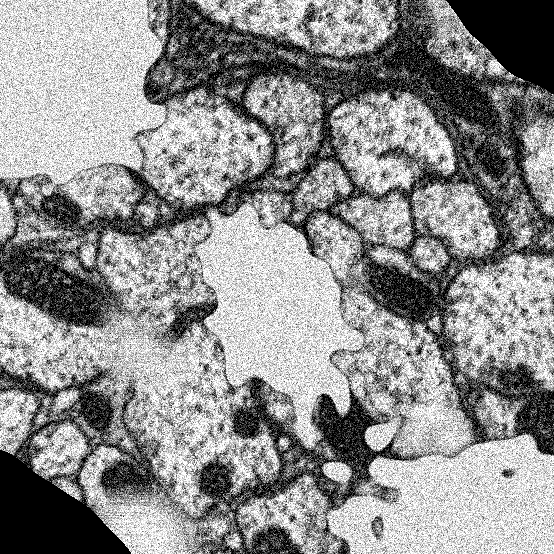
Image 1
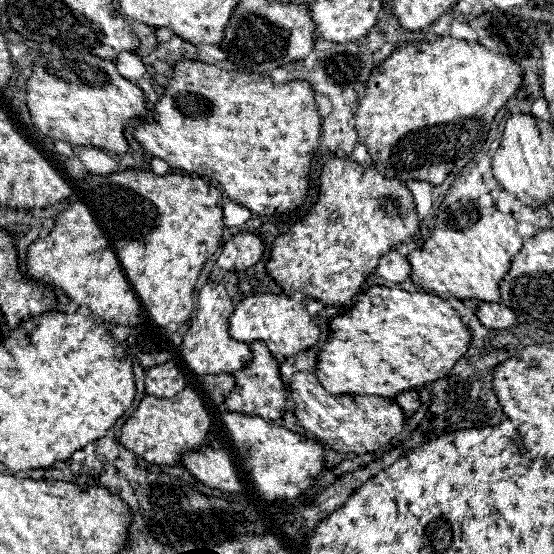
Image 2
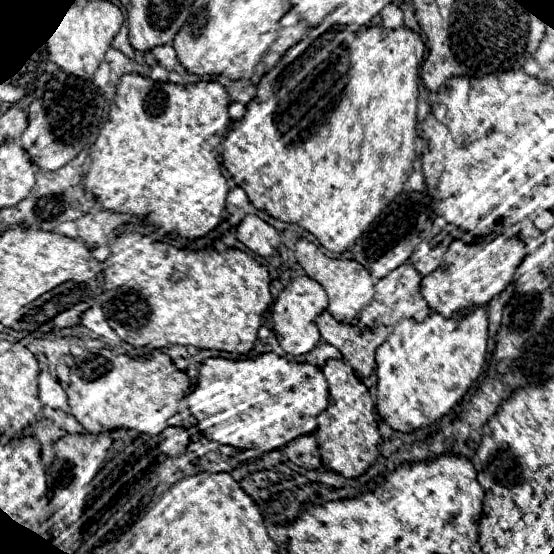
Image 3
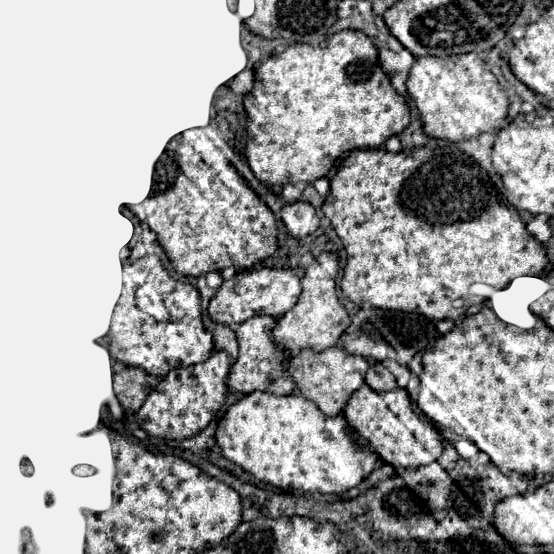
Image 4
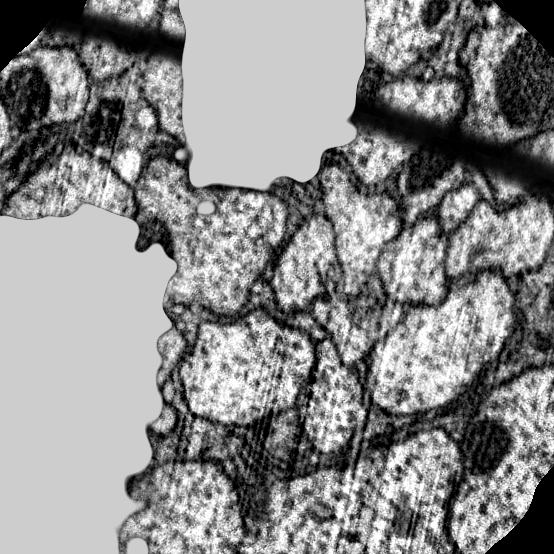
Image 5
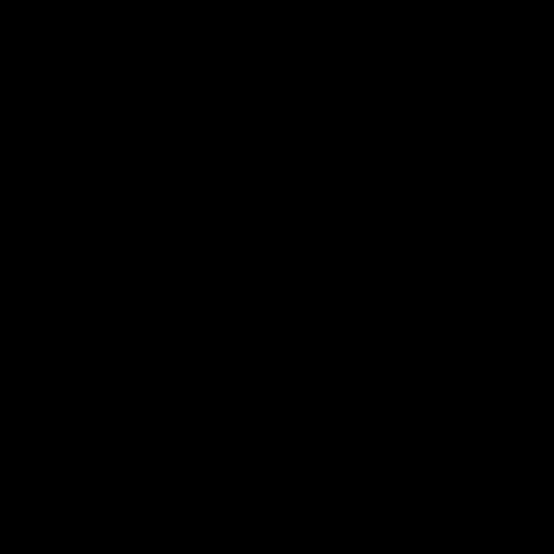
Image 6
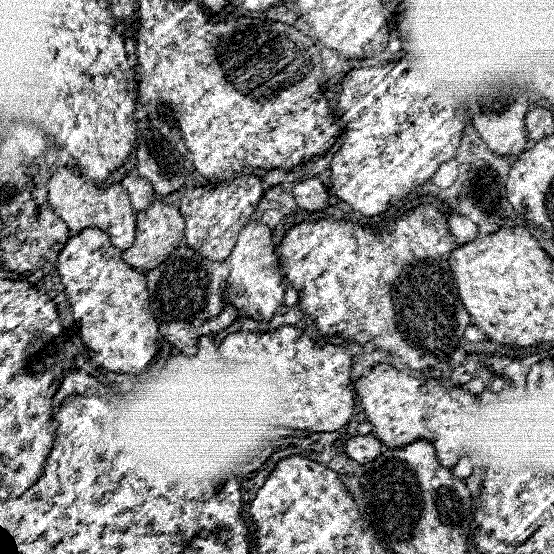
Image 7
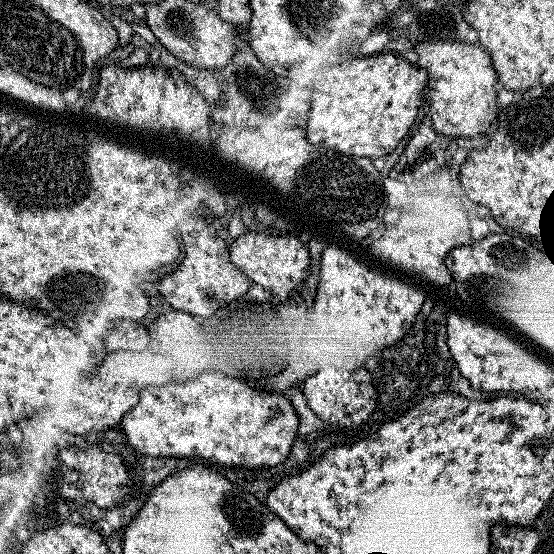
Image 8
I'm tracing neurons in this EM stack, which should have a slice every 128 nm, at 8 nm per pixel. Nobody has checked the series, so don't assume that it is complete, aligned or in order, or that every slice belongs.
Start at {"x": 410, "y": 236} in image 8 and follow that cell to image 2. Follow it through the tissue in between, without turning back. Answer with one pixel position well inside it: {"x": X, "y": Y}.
{"x": 471, "y": 245}

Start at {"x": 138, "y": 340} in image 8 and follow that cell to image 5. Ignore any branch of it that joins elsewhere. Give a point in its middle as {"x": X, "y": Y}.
{"x": 454, "y": 207}

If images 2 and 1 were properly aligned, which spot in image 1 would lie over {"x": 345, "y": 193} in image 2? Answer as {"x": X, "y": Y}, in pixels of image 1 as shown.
{"x": 160, "y": 311}

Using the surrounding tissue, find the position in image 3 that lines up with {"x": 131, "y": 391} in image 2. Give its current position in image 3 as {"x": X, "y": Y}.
{"x": 458, "y": 232}

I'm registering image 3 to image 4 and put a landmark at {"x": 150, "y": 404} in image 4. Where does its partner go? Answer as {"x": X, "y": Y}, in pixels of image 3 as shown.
{"x": 334, "y": 450}

